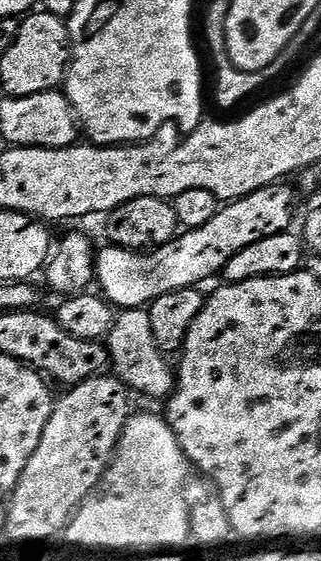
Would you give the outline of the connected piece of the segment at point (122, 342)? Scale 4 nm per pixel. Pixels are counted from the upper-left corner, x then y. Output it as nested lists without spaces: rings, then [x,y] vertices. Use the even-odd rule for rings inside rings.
[[[125,309],[114,318],[107,336],[107,359],[116,378],[125,384],[130,392],[150,395],[153,399],[164,400],[175,389],[175,371],[163,357],[151,333],[149,314],[143,309]],[[117,370],[117,371],[116,371]]]

